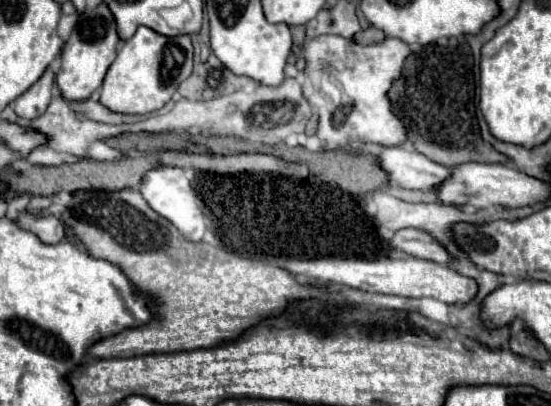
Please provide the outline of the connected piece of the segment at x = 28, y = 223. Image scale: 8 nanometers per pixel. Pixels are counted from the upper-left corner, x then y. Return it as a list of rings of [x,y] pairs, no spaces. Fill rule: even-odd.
[[[23,211],[17,225],[21,229],[27,229],[31,233],[35,233],[41,241],[45,243],[57,243],[57,241],[63,241],[65,235],[63,235],[63,225],[57,217],[53,215],[47,215],[47,217],[39,217],[39,215],[33,215],[29,211]]]

